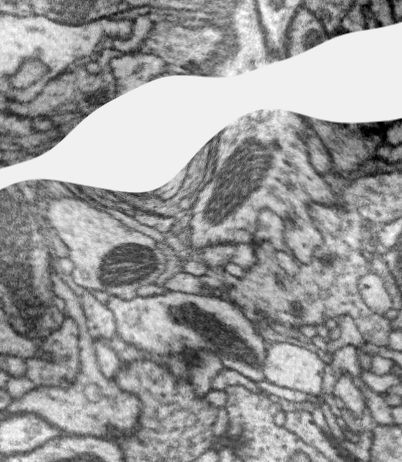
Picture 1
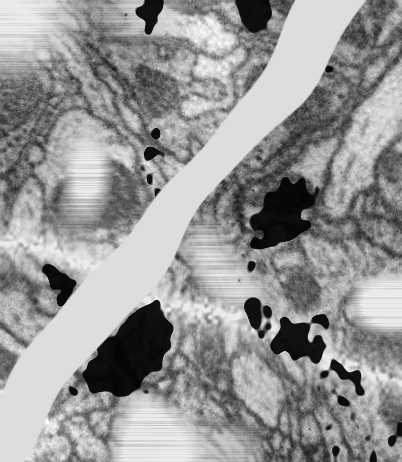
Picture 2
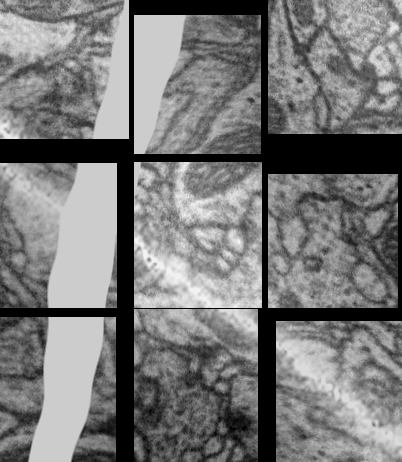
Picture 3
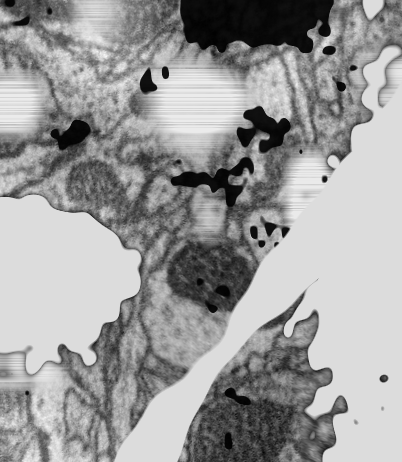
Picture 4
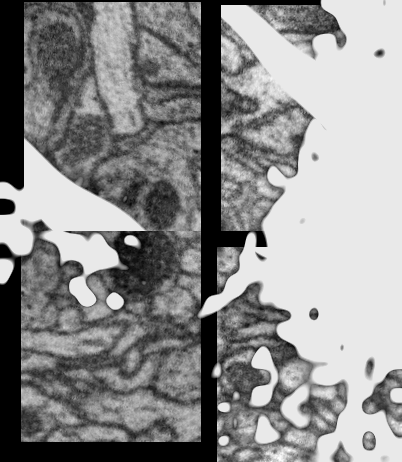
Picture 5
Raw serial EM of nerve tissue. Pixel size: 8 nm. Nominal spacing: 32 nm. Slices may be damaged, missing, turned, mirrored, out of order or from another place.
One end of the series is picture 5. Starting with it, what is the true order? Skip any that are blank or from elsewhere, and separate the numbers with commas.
5, 2, 4, 1, 3

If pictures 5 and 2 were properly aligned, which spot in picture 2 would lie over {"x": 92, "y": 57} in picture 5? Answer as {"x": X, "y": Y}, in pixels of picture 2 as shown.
{"x": 345, "y": 130}

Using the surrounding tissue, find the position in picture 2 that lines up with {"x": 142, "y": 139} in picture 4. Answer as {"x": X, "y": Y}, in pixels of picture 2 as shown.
{"x": 273, "y": 251}

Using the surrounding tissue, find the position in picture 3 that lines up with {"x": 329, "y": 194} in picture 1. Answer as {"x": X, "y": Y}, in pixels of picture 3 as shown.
{"x": 317, "y": 180}

